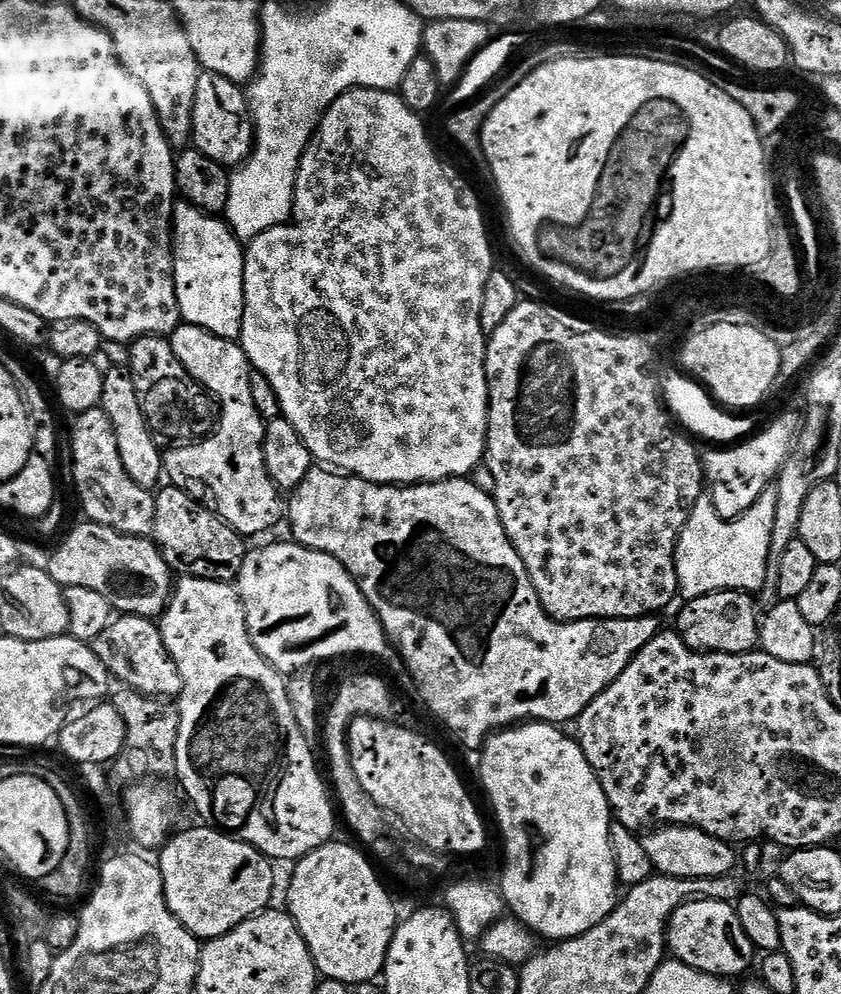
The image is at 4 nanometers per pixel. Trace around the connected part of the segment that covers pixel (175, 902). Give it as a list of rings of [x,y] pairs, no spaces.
[[[199,826],[189,832],[177,831],[163,848],[159,849],[158,867],[164,883],[164,897],[168,908],[186,926],[189,934],[201,942],[207,942],[234,930],[251,916],[259,916],[269,907],[272,891],[276,888],[276,876],[272,873],[273,861],[254,850],[254,846],[243,844],[235,836],[228,836],[212,826]]]

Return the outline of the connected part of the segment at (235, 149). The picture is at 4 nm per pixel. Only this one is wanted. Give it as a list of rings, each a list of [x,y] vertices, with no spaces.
[[[201,71],[198,78],[198,94],[194,108],[191,143],[199,152],[206,154],[206,158],[214,158],[214,162],[223,164],[229,170],[247,163],[256,147],[256,129],[250,111],[249,97],[241,85],[235,84],[230,78],[222,78],[222,74]]]

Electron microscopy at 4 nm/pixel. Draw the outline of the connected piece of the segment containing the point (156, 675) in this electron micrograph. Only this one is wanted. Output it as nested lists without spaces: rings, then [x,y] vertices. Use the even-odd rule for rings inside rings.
[[[117,615],[112,624],[106,626],[106,630],[102,630],[102,634],[98,634],[96,640],[91,641],[90,647],[94,650],[94,654],[98,654],[102,666],[106,666],[109,677],[116,679],[117,676],[121,680],[119,682],[121,685],[133,688],[134,691],[141,692],[143,696],[179,697],[182,690],[182,674],[178,670],[174,658],[166,650],[166,642],[160,633],[160,625],[155,619],[146,616]]]

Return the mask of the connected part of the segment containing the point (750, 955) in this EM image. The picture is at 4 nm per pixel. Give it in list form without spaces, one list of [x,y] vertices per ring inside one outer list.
[[[688,900],[668,919],[668,938],[666,948],[675,959],[686,966],[694,966],[694,970],[705,972],[711,976],[733,978],[740,976],[757,959],[758,953],[750,938],[746,938],[746,930],[742,930],[742,922],[738,922],[735,907],[727,900]]]

